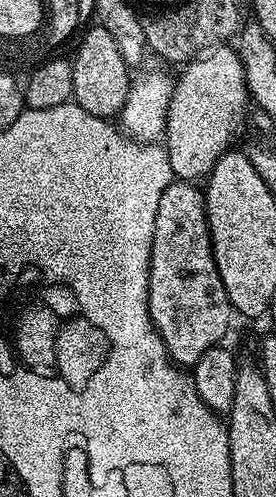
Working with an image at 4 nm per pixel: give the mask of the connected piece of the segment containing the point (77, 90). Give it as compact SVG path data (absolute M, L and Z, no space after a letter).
M99 24L90 25L83 44L72 55L73 98L91 116L96 118L116 119L129 95L131 85L130 66L119 56L119 44L111 40L111 32Z

